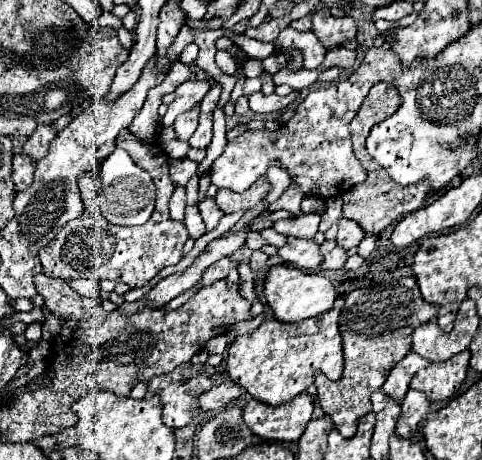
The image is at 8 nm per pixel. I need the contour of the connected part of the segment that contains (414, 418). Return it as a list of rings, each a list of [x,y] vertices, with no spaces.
[[[410,389],[400,405],[402,405],[402,413],[396,423],[396,437],[412,439],[414,433],[418,431],[418,425],[422,423],[422,419],[428,413],[430,401],[420,391]]]

